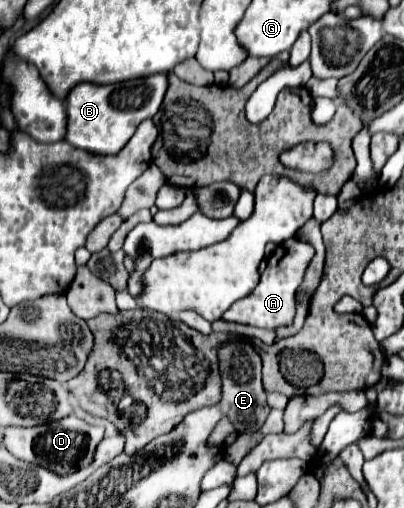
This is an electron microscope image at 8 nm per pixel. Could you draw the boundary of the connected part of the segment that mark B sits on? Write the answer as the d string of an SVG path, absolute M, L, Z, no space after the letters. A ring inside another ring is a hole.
M150 75L144 79L132 79L132 81L122 81L122 83L112 83L112 85L94 85L94 83L78 83L70 89L66 95L66 115L68 115L68 125L66 125L66 135L64 141L70 145L90 151L90 153L102 153L102 155L114 155L118 153L128 139L134 135L136 127L144 121L154 117L154 113L162 105L162 97L166 93L166 75Z

